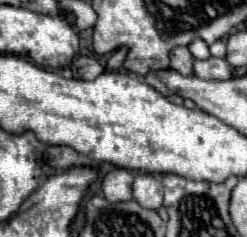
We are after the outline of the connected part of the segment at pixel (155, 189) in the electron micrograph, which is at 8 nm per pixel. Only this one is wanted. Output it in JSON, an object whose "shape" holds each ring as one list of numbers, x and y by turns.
{"shape":[[138,173,132,183,134,199,146,209,158,209,162,205,162,183,152,173]]}

